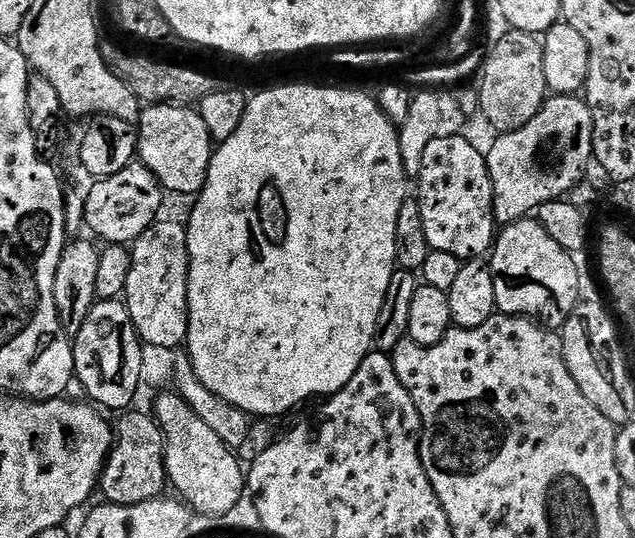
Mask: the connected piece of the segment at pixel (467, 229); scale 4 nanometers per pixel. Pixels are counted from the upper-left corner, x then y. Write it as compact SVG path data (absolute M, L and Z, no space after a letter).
M438 134L437 139L431 141L431 145L427 145L426 151L423 152L423 165L415 176L418 191L416 194L419 196L423 213L423 233L427 233L430 251L451 253L451 257L462 261L477 261L492 252L495 242L493 186L489 166L485 160L486 155L479 153L479 149L475 149L475 145L471 145L471 141L467 141L464 134L445 134Z

